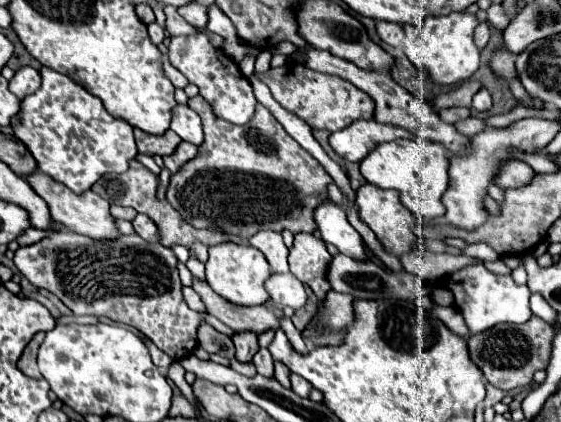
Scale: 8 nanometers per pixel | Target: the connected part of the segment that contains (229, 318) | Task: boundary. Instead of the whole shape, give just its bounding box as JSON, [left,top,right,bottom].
[191,277,283,335]

